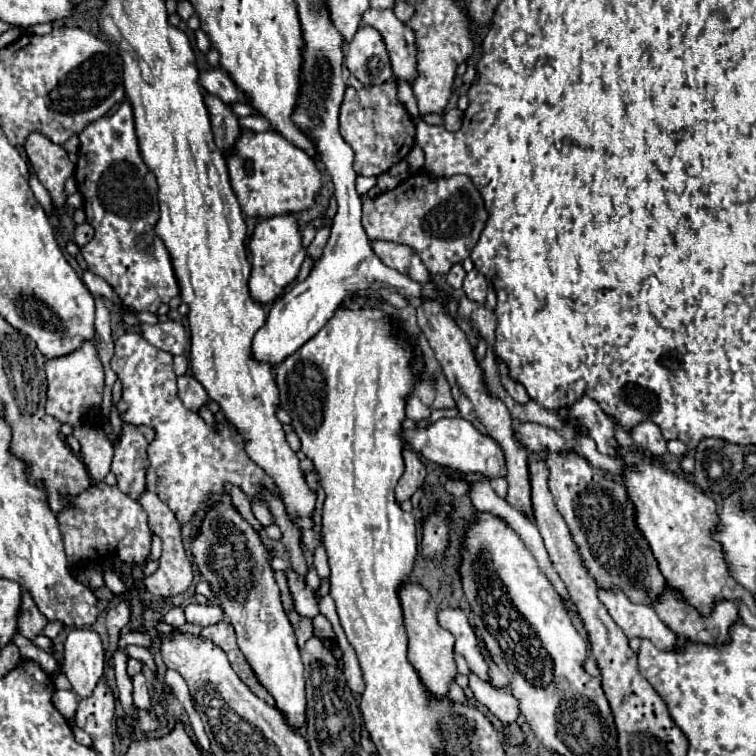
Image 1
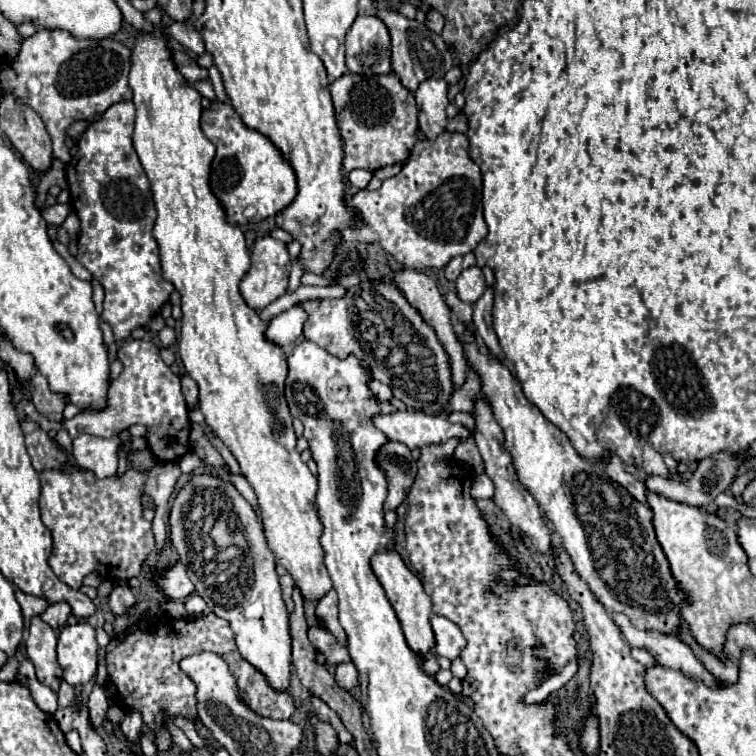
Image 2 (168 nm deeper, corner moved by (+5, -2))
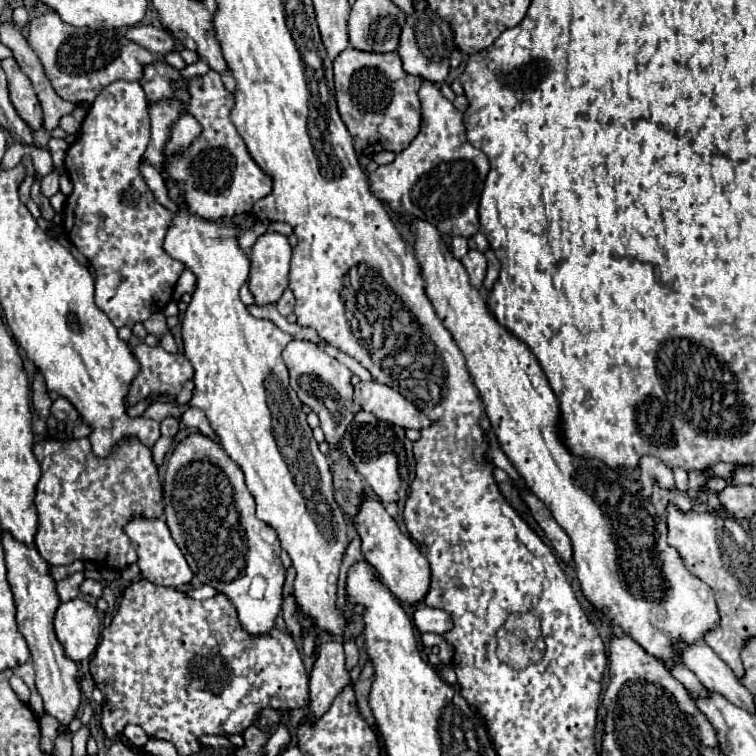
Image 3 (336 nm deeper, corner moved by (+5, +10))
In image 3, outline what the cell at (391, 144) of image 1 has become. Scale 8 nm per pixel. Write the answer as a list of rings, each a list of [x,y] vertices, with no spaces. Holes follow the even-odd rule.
[[[348,46],[334,60],[334,82],[338,112],[354,138],[358,156],[372,156],[384,150],[398,154],[410,146],[420,130],[418,88],[422,78],[404,72],[396,52],[370,54]]]

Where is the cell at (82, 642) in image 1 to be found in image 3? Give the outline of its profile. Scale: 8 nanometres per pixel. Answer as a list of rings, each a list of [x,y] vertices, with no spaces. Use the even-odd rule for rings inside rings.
[[[74,598],[60,604],[54,618],[54,630],[64,654],[80,664],[82,660],[88,660],[98,646],[100,618],[86,600]]]

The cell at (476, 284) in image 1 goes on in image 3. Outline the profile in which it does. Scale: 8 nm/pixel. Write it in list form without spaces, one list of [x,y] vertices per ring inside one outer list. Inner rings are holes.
[[[470,250],[464,258],[462,258],[462,264],[470,276],[470,284],[480,288],[482,282],[484,282],[484,276],[486,276],[486,258],[482,252],[478,250]]]

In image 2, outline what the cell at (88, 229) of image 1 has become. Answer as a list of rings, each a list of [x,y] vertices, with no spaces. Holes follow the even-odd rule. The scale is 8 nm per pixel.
[[[70,210],[70,214],[68,214],[68,218],[64,220],[62,228],[70,234],[70,238],[72,238],[72,240],[76,240],[76,238],[78,238],[78,232],[80,232],[80,220],[78,220],[78,216],[74,214],[74,210]]]

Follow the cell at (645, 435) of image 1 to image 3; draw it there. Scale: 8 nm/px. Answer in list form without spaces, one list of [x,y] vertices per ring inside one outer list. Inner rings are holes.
[[[646,454],[646,456],[640,458],[640,482],[644,486],[642,494],[646,498],[650,498],[654,480],[658,480],[660,486],[664,486],[664,488],[674,488],[672,470],[662,460],[656,460],[656,456],[648,456]]]

